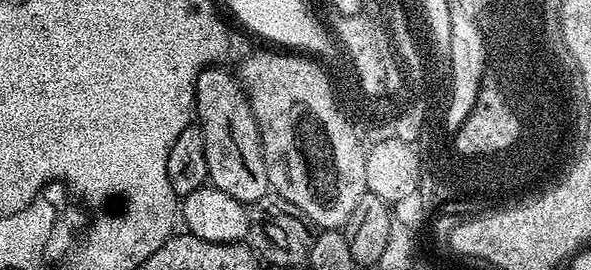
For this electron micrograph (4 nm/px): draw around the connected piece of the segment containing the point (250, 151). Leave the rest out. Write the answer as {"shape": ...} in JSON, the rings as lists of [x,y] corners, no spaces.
{"shape":[[[218,65],[201,70],[195,87],[195,114],[206,139],[209,182],[245,205],[267,196],[271,185],[261,147],[260,125],[239,80]]]}

